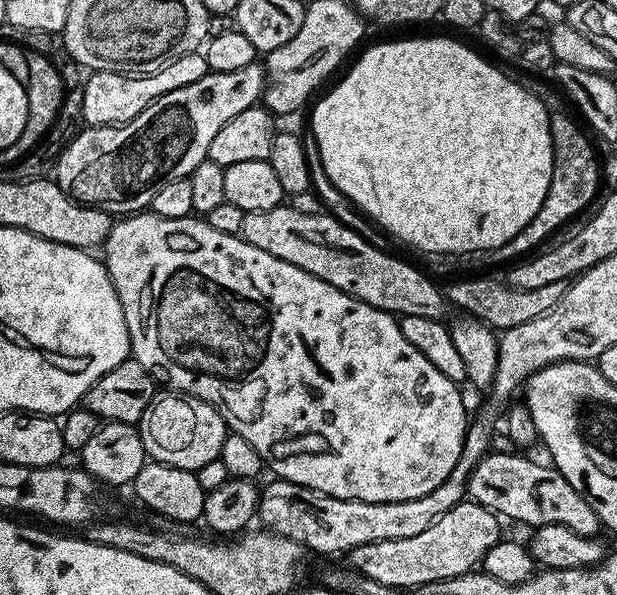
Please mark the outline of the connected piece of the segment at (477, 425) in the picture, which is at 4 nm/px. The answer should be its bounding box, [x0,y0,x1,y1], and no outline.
[259,406,493,554]

